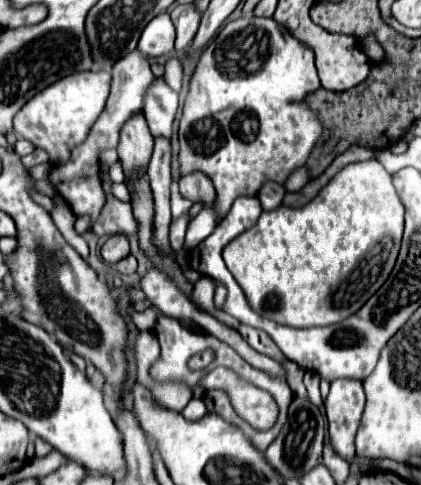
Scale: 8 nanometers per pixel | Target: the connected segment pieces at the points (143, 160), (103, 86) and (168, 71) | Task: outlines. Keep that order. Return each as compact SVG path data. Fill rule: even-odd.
M136 113L136 117L130 117L126 125L120 129L118 157L124 165L126 183L140 167L148 167L152 157L152 147L154 139L152 133L148 133L148 123L144 121L142 113Z
M80 71L56 81L44 89L44 93L38 93L32 101L28 101L20 113L16 113L14 133L44 149L50 155L50 163L66 163L72 149L88 137L94 121L102 113L110 95L110 81L112 77L106 71Z
M177 59L167 61L165 64L164 78L174 91L180 92L183 79L183 69L180 61Z

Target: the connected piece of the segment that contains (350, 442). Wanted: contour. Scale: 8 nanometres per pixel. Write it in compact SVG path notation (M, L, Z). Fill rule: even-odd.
M336 379L330 385L330 395L324 403L328 415L328 437L332 449L344 459L352 461L356 457L354 437L360 427L360 417L364 411L364 391L362 383L354 379Z

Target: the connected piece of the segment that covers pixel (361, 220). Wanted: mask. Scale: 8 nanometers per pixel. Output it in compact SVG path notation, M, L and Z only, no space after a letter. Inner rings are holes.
M368 159L368 161L362 161L362 163L350 163L346 165L338 175L334 175L334 179L310 201L306 203L304 207L298 207L298 209L292 209L292 207L278 207L274 211L264 211L258 219L258 223L244 231L242 235L238 235L234 241L230 241L226 247L224 247L224 261L226 261L226 267L230 269L230 273L234 275L234 279L238 281L238 285L242 287L242 291L246 293L246 299L250 303L250 307L274 321L274 323L280 323L280 325L288 325L288 327L322 327L322 325L334 325L334 323L340 323L344 321L346 317L354 315L382 285L384 281L388 279L394 263L396 263L396 257L398 257L398 251L400 251L400 241L402 241L402 231L404 231L404 205L392 185L392 177L390 173L376 161L376 159Z

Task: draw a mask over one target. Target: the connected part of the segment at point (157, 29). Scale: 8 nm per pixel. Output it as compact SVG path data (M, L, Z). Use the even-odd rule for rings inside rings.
M160 13L146 25L138 49L148 57L160 57L174 49L174 25L168 13Z

